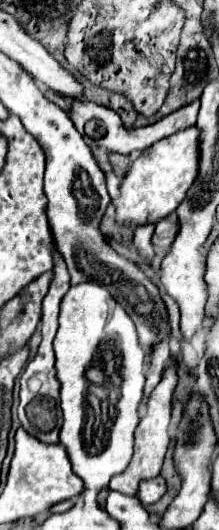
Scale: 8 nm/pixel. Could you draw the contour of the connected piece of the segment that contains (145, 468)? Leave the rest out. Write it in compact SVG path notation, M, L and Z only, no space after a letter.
M174 365L162 375L162 383L152 391L148 403L146 403L146 415L142 417L142 421L138 423L136 431L134 431L134 455L128 463L128 467L114 475L112 481L110 481L110 489L112 491L118 491L118 493L124 493L124 495L130 495L130 497L136 497L136 491L138 491L138 485L140 481L144 479L152 479L160 473L160 467L162 467L162 461L164 461L164 455L166 455L166 449L168 449L168 423L170 423L170 407L172 407L172 393L174 393L174 387L176 387L176 375L178 371L174 371Z

